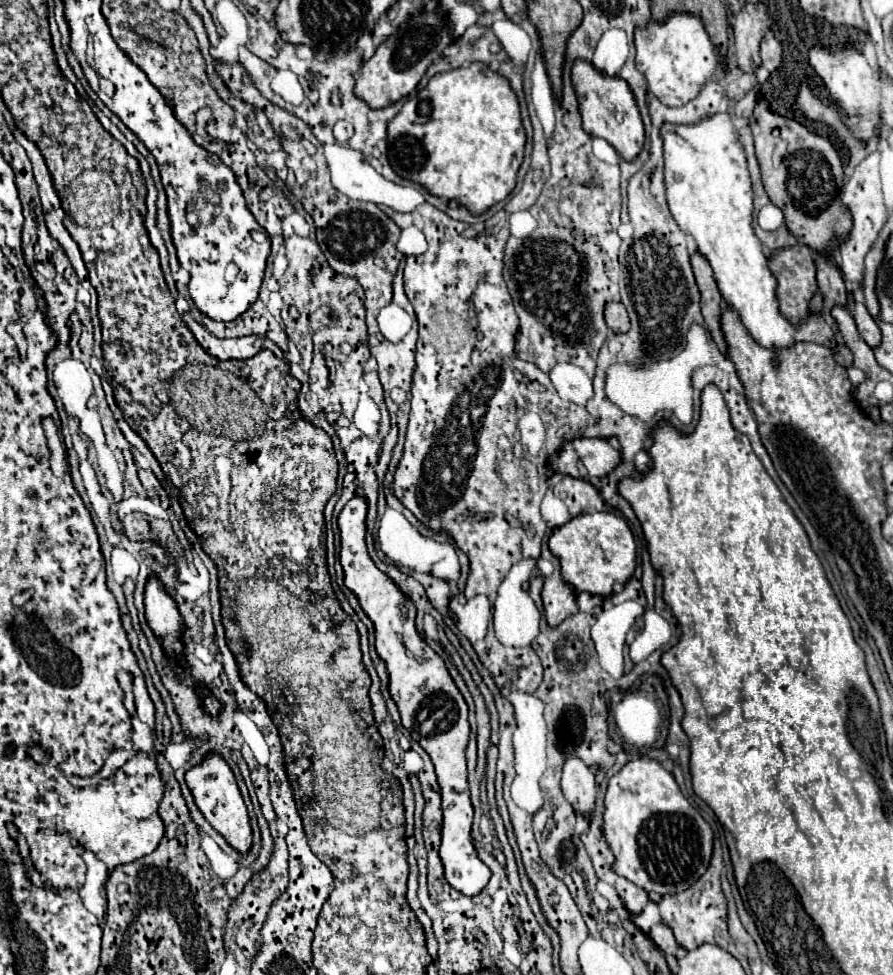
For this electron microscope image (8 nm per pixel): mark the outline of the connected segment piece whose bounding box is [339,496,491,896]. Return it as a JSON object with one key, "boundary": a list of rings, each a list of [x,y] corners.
{"boundary":[[[353,496],[339,514],[341,530],[341,566],[345,572],[345,586],[359,598],[361,608],[375,624],[375,648],[377,654],[387,662],[389,670],[389,690],[395,700],[403,726],[411,736],[425,748],[435,764],[437,780],[443,796],[443,840],[439,856],[445,864],[445,880],[459,892],[467,896],[477,896],[489,882],[491,870],[481,862],[473,838],[473,806],[469,800],[467,782],[467,758],[465,748],[469,742],[469,722],[467,722],[467,702],[457,690],[443,658],[429,648],[429,644],[419,636],[415,628],[415,606],[397,588],[397,584],[381,572],[365,546],[365,518],[367,518],[367,498]]]}

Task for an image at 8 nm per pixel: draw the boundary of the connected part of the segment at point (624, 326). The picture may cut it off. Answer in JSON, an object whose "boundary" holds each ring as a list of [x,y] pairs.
{"boundary":[[[611,302],[611,304],[605,306],[605,320],[607,320],[609,328],[615,330],[617,334],[627,332],[629,326],[631,326],[631,324],[629,324],[629,314],[627,314],[627,310],[623,308],[621,302]]]}

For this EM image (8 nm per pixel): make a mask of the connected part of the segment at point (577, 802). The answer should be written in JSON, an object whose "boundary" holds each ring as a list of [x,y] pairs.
{"boundary":[[[569,758],[565,762],[561,790],[575,812],[589,816],[595,810],[595,798],[597,798],[595,776],[579,758]]]}

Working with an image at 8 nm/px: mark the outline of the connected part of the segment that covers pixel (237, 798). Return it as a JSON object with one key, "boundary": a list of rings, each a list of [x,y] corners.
{"boundary":[[[209,754],[199,766],[191,768],[185,774],[185,780],[193,792],[197,808],[211,822],[211,826],[219,834],[223,834],[233,848],[237,848],[241,854],[247,854],[251,848],[251,842],[253,842],[251,840],[251,824],[249,824],[245,802],[243,802],[241,792],[235,784],[235,776],[233,776],[231,768],[225,764],[225,760],[219,758],[217,754]]]}

